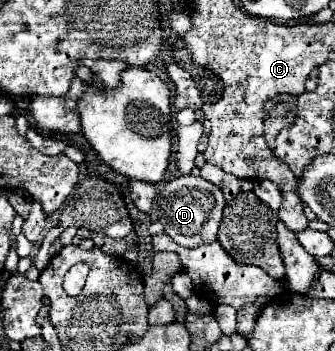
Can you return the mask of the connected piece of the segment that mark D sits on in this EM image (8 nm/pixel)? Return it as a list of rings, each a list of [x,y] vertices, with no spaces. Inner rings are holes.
[[[184,175],[158,185],[156,195],[156,215],[164,225],[164,233],[168,233],[176,243],[184,247],[198,247],[204,243],[212,243],[218,237],[218,227],[224,209],[222,191],[196,175]]]

